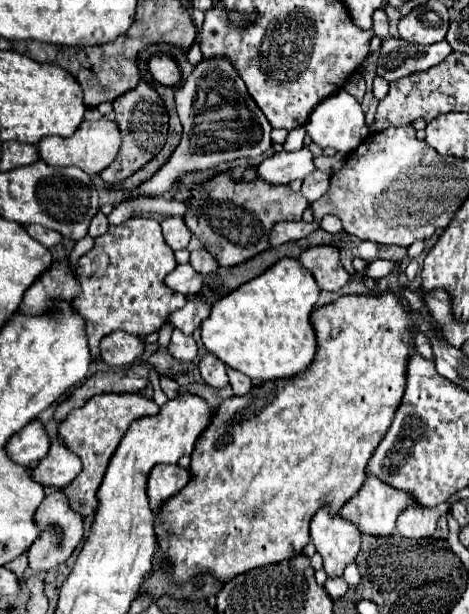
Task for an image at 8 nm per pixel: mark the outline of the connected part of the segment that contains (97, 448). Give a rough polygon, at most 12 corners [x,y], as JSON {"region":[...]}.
{"region":[[99,394],[59,426],[81,474],[73,510],[95,512],[107,464],[131,422],[159,406],[141,394]]}

